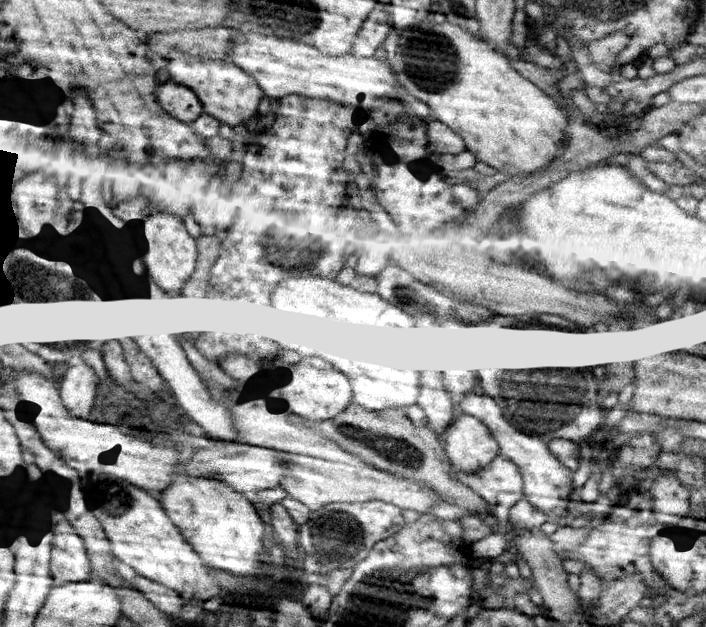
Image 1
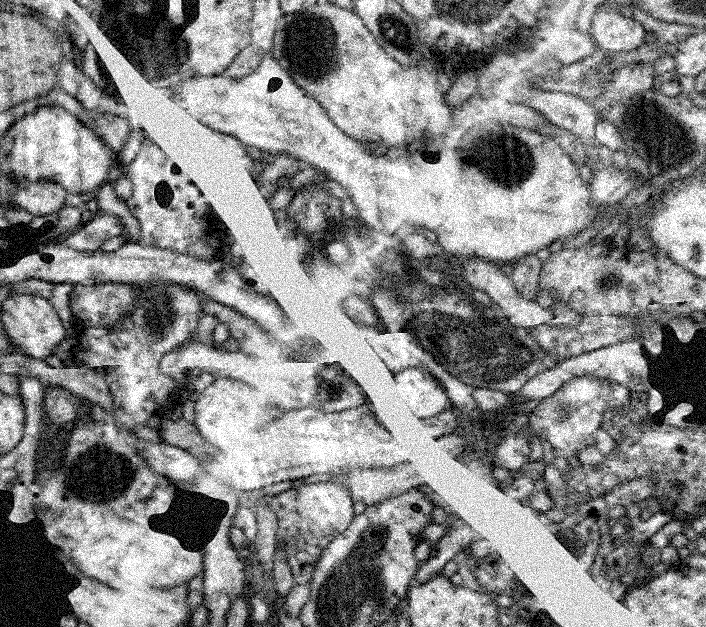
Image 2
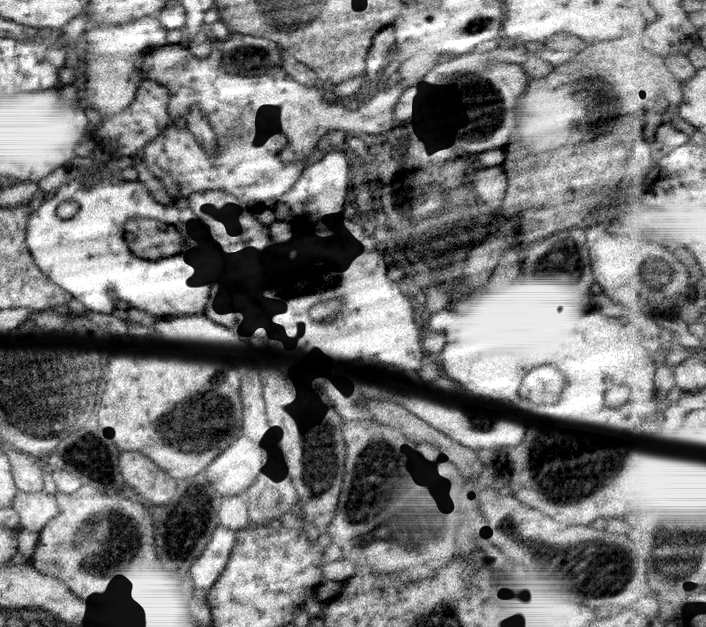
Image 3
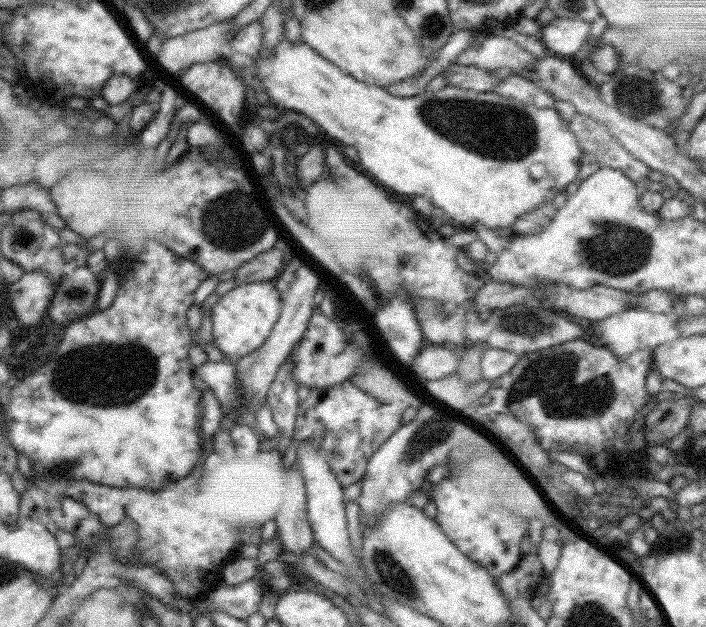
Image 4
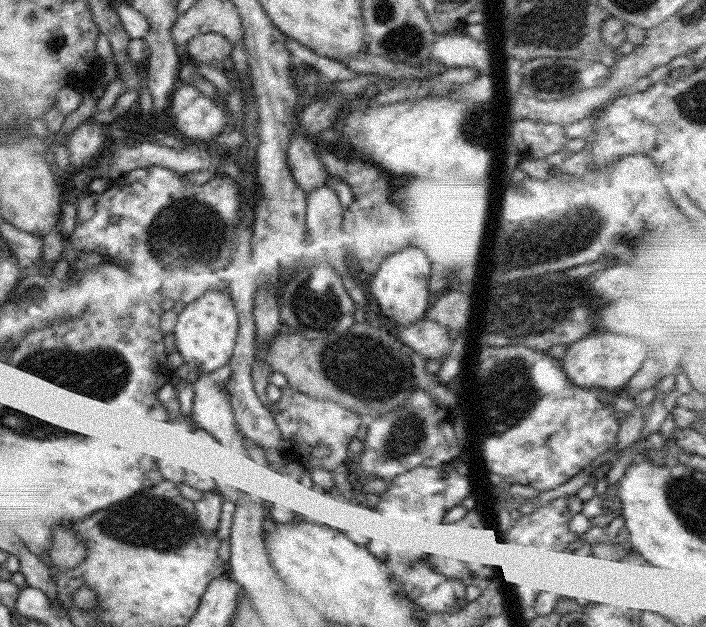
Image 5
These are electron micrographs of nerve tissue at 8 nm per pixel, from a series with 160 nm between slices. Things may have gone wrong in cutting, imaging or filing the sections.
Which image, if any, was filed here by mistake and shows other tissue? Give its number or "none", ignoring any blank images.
3

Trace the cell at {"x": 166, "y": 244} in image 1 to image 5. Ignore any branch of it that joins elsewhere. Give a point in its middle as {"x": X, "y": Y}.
{"x": 28, "y": 196}

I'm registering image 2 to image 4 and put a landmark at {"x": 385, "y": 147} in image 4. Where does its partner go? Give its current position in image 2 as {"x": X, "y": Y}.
{"x": 369, "y": 194}

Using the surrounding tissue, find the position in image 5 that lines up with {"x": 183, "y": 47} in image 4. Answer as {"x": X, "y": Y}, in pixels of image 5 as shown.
{"x": 155, "y": 33}

